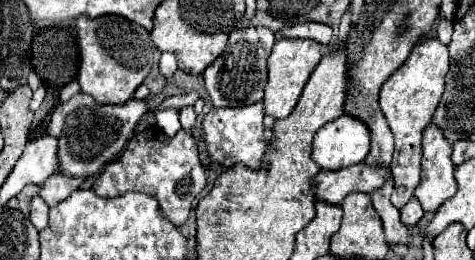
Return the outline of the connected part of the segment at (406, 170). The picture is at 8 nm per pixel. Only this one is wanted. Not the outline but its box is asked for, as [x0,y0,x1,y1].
[379,38,449,208]

